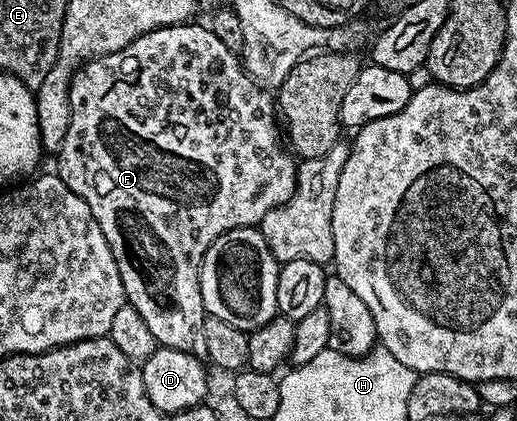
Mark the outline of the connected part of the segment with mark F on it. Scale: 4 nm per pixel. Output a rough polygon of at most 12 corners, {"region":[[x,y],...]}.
{"region":[[198,21],[79,67],[56,174],[159,347],[298,183]]}

